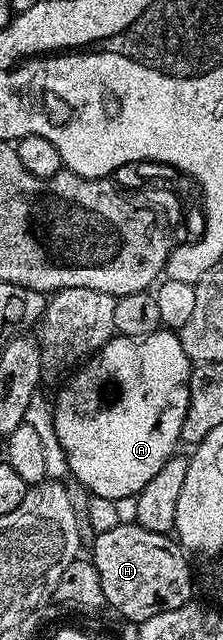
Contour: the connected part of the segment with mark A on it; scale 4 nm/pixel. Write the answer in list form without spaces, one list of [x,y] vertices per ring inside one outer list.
[[[160,330],[148,336],[116,335],[113,342],[106,344],[90,361],[91,372],[99,384],[87,384],[86,374],[79,370],[60,390],[59,397],[54,397],[56,434],[67,459],[68,470],[75,478],[74,483],[92,497],[130,501],[138,496],[149,478],[165,466],[168,458],[176,455],[178,448],[175,447],[180,447],[189,406],[187,379],[191,377],[193,367],[191,359],[182,350],[178,335],[171,330]]]

